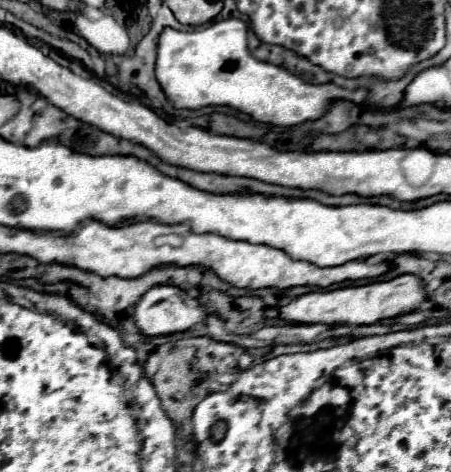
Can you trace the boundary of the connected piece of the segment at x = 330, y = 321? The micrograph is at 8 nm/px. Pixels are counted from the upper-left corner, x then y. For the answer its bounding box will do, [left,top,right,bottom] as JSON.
[277,275,427,325]

